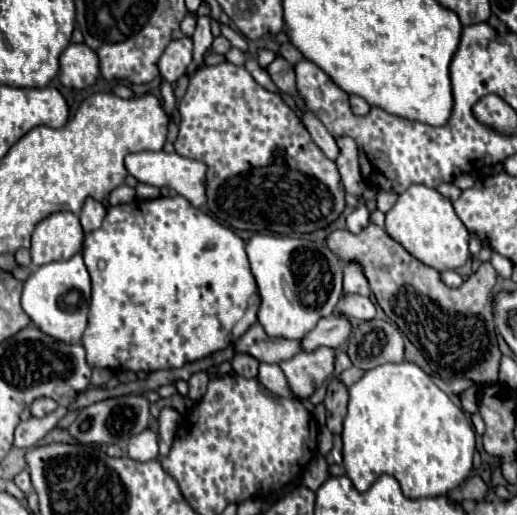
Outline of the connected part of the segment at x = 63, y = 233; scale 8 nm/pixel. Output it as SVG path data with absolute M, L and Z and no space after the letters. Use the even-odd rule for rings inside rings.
M54 212L40 220L32 234L32 264L42 266L54 260L68 260L80 252L84 232L72 212Z

